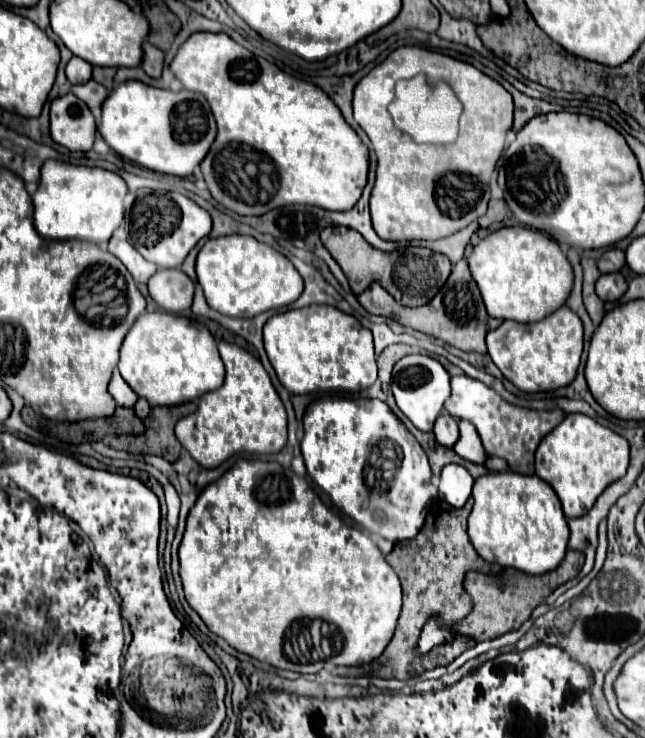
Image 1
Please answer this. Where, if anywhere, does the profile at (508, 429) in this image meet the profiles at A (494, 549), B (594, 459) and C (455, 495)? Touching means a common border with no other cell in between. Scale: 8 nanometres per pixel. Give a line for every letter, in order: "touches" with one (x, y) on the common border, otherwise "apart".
A: touches (521, 473)
B: touches (541, 440)
C: apart

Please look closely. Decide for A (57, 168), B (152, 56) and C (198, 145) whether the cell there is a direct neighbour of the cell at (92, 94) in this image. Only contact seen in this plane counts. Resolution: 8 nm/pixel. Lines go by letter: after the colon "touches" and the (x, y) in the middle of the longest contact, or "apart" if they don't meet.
A: apart
B: apart
C: touches (101, 107)

